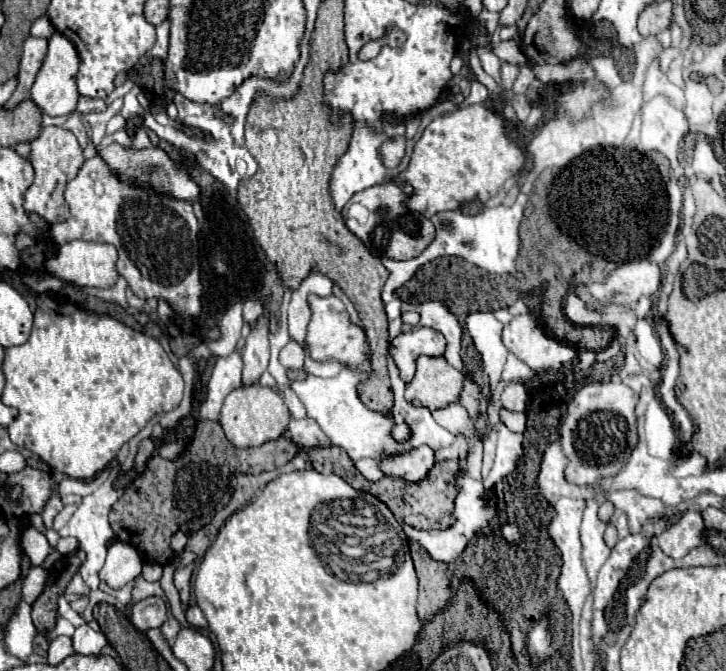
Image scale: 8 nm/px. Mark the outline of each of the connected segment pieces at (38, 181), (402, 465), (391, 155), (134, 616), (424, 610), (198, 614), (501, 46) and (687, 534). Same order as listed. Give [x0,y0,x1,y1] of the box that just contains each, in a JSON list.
[[24,127,84,225],[380,445,434,481],[380,137,406,169],[130,597,164,631],[410,543,452,623],[188,607,208,629],[490,39,528,65],[658,511,706,559]]

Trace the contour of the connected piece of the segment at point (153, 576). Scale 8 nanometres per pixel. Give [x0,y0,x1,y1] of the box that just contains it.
[141,562,163,581]

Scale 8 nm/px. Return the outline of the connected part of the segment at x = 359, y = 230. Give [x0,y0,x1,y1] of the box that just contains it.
[342,183,436,261]

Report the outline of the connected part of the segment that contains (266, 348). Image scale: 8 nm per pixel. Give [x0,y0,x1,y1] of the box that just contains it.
[242,313,270,385]

